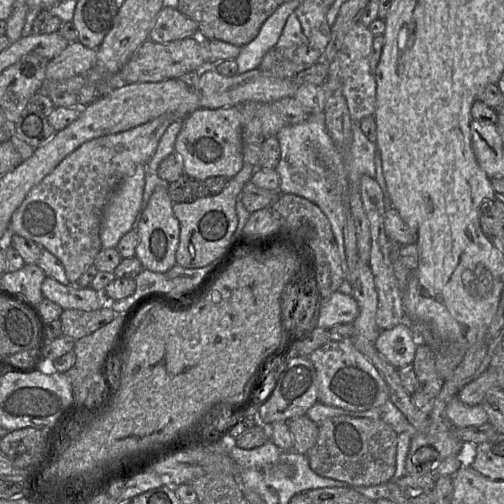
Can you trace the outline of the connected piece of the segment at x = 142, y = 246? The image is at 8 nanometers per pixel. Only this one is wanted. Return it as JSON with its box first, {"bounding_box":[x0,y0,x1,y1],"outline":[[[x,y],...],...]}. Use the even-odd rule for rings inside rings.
{"bounding_box":[134,186,180,272],"outline":[[[157,186],[136,221],[134,228],[138,235],[136,257],[147,270],[166,272],[177,264],[176,251],[179,244],[180,226],[172,205],[167,187]]]}

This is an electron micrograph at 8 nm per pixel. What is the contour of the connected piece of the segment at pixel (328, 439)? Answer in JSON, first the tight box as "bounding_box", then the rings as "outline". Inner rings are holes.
{"bounding_box":[307,416,398,486],"outline":[[[337,416],[337,417],[332,417],[325,419],[321,423],[318,423],[319,426],[319,433],[317,440],[313,447],[307,452],[307,458],[309,461],[309,466],[310,468],[319,476],[325,477],[325,478],[330,478],[333,480],[341,481],[347,483],[349,486],[375,486],[375,485],[380,485],[380,484],[386,484],[389,482],[396,469],[396,453],[397,453],[397,436],[398,433],[388,424],[377,421],[377,420],[370,420],[370,419],[365,419],[365,418],[354,418],[350,416]]]}

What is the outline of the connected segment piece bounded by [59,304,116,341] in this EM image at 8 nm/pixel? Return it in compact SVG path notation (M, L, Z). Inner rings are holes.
M106 304L94 311L78 309L63 310L59 319L61 321L63 334L76 341L110 323L115 317L116 312L109 304Z

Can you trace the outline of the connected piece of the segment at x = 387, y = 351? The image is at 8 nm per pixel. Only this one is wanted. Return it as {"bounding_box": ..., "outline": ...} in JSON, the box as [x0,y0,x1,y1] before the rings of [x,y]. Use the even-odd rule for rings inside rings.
{"bounding_box":[374,322,418,369],"outline":[[[401,322],[391,329],[382,330],[374,343],[376,350],[396,369],[413,363],[418,338],[408,322]]]}

